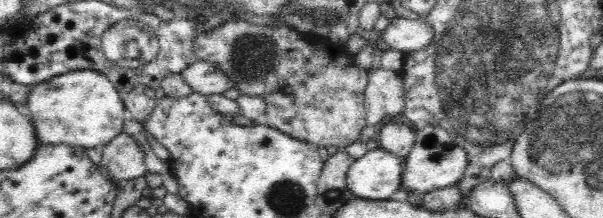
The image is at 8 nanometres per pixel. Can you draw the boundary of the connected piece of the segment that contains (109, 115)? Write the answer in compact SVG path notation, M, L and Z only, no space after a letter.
M69 71L39 83L27 95L25 106L31 112L37 145L66 145L73 148L101 148L119 135L126 116L115 86L95 71Z

